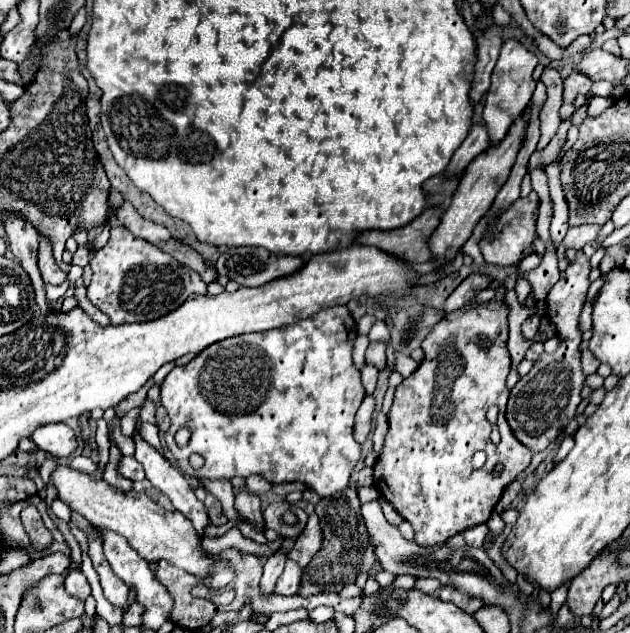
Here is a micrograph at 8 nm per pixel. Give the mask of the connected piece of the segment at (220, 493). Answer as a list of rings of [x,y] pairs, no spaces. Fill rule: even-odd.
[[[203,480],[201,482],[213,496],[217,496],[223,504],[225,514],[229,514],[229,520],[237,520],[237,512],[233,508],[233,488],[229,480]]]

